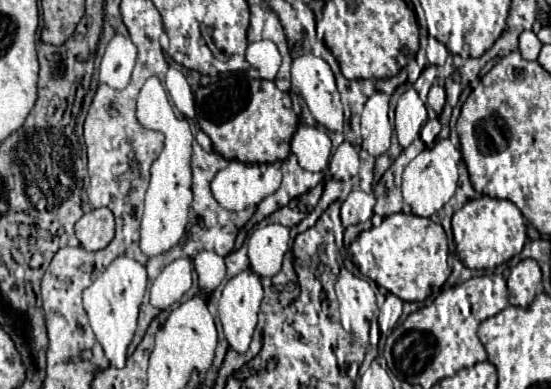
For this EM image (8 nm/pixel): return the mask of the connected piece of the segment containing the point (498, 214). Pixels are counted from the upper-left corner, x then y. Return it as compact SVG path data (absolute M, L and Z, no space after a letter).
M480 196L468 200L460 210L454 212L452 232L460 262L466 268L488 270L508 262L512 256L522 252L522 246L526 242L526 220L510 200Z

